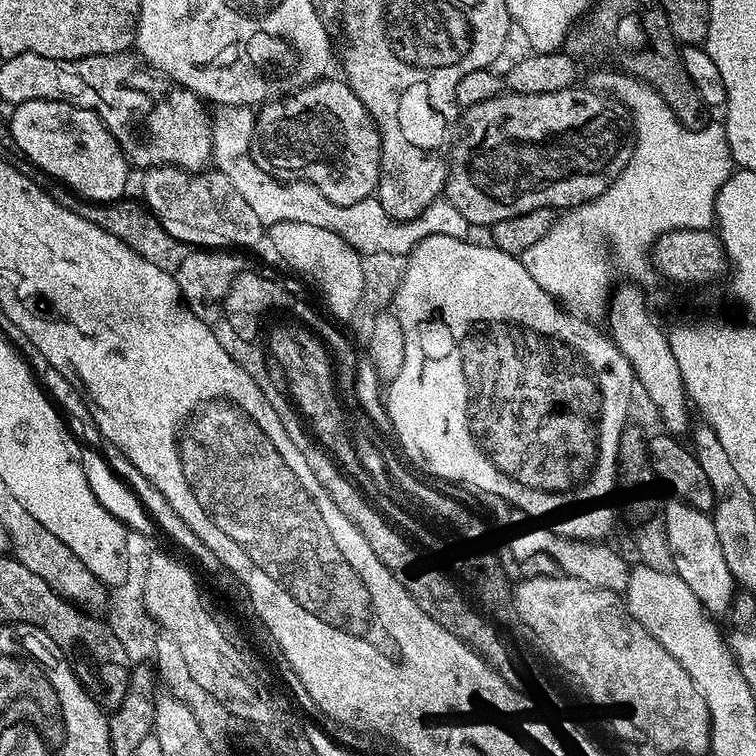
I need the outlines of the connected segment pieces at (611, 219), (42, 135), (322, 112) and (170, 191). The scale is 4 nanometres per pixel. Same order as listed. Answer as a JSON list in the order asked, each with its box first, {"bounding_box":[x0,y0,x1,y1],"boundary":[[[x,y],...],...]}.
[{"bounding_box":[522,70,734,322],"boundary":[[[612,70],[616,72],[600,72],[596,76],[595,87],[599,91],[617,99],[621,104],[628,107],[628,113],[632,115],[632,130],[636,134],[636,145],[632,151],[630,162],[626,162],[626,166],[622,170],[622,174],[618,174],[618,178],[614,178],[614,182],[602,194],[598,194],[598,198],[594,198],[588,204],[582,204],[579,208],[573,208],[565,211],[563,215],[557,219],[556,224],[550,230],[550,234],[546,234],[546,238],[542,238],[542,242],[534,242],[534,246],[530,246],[530,250],[526,250],[522,257],[526,270],[530,270],[530,278],[534,278],[534,282],[538,282],[538,286],[542,286],[542,290],[546,290],[557,300],[562,302],[569,312],[575,312],[589,321],[596,322],[605,315],[610,299],[610,293],[613,291],[612,284],[612,264],[608,261],[608,248],[612,251],[612,260],[625,272],[627,279],[632,282],[640,282],[647,272],[650,272],[650,264],[646,259],[646,250],[651,249],[655,244],[657,236],[672,231],[673,228],[707,228],[713,227],[716,219],[716,195],[720,187],[726,182],[726,178],[730,178],[734,171],[732,163],[732,155],[730,154],[730,146],[726,142],[726,134],[723,127],[704,128],[693,130],[691,127],[680,123],[680,120],[674,114],[674,110],[660,96],[660,93],[652,87],[651,84],[639,80],[637,76],[633,76],[623,70]]]},{"bounding_box":[8,100,130,202],"boundary":[[[35,100],[22,102],[11,109],[12,121],[8,128],[12,131],[11,143],[35,167],[68,185],[75,193],[89,202],[119,201],[128,188],[130,165],[124,157],[120,144],[104,125],[104,119],[90,108],[80,108],[77,104],[68,104],[64,100]]]},{"bounding_box":[252,78,380,206],"boundary":[[[321,78],[307,84],[263,105],[256,112],[252,157],[262,170],[266,170],[266,174],[281,182],[304,180],[307,184],[318,186],[330,202],[338,202],[338,206],[354,206],[354,202],[362,202],[362,198],[373,195],[380,180],[380,132],[352,87],[343,79],[328,79]]]},{"bounding_box":[143,164,266,250],"boundary":[[[164,164],[160,168],[149,168],[143,173],[144,197],[143,203],[151,209],[153,215],[160,220],[161,226],[174,238],[180,239],[189,246],[199,246],[204,250],[228,250],[237,244],[237,249],[252,248],[259,240],[266,236],[266,226],[258,222],[254,210],[244,201],[242,194],[234,190],[230,178],[226,174],[215,170],[204,170],[199,174],[185,172],[183,168],[173,168],[171,164]]]}]

